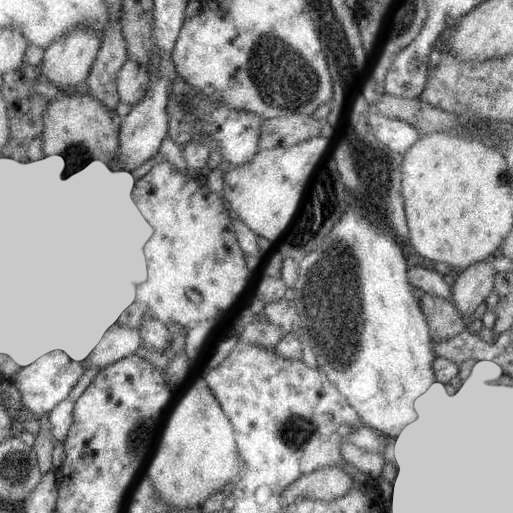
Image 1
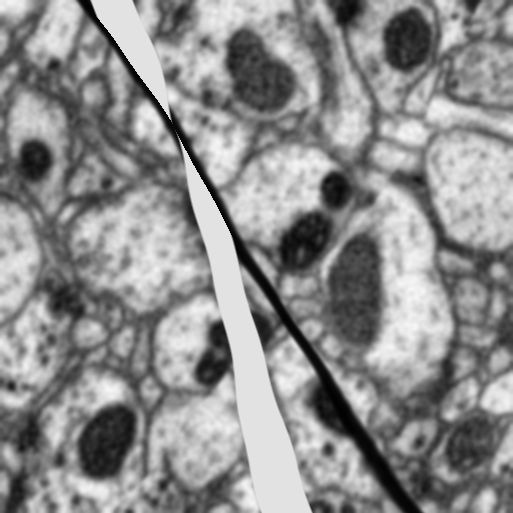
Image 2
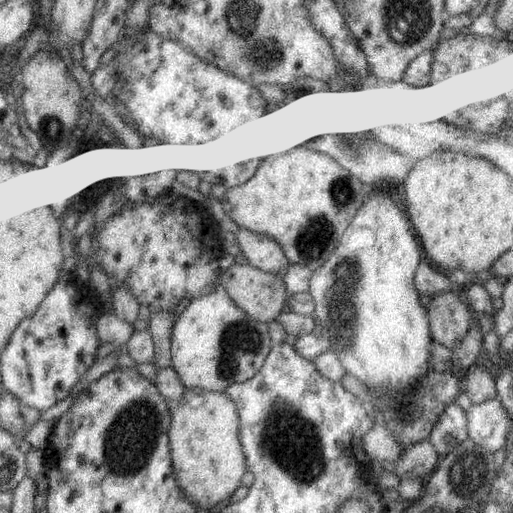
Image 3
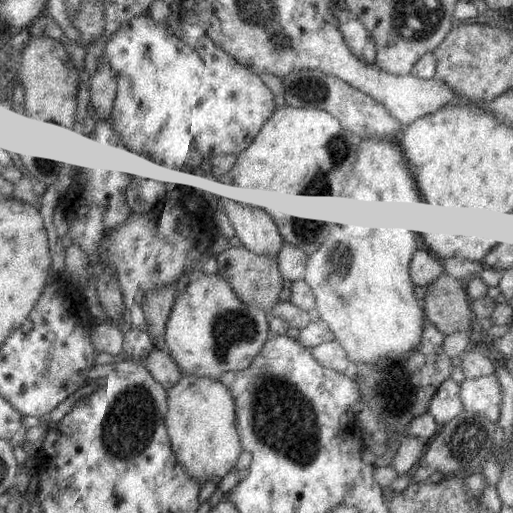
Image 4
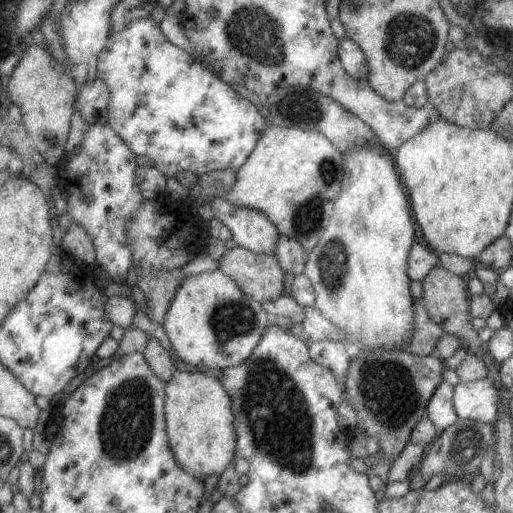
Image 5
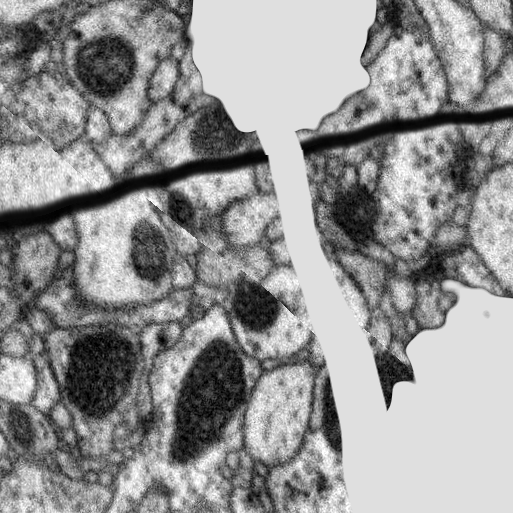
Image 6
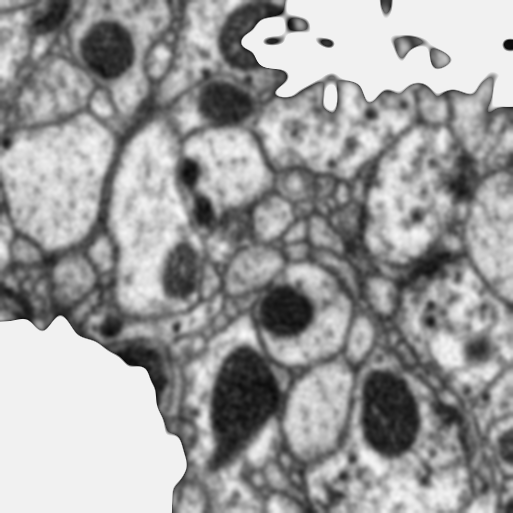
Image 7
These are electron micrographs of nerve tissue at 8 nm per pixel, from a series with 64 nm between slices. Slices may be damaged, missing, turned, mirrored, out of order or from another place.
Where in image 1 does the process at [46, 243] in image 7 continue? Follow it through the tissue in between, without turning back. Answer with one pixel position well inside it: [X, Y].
[458, 196]

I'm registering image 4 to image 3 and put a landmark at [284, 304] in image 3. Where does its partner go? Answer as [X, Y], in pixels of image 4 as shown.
[282, 296]

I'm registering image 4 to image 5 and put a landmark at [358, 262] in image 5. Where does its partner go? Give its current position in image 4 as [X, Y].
[358, 264]

